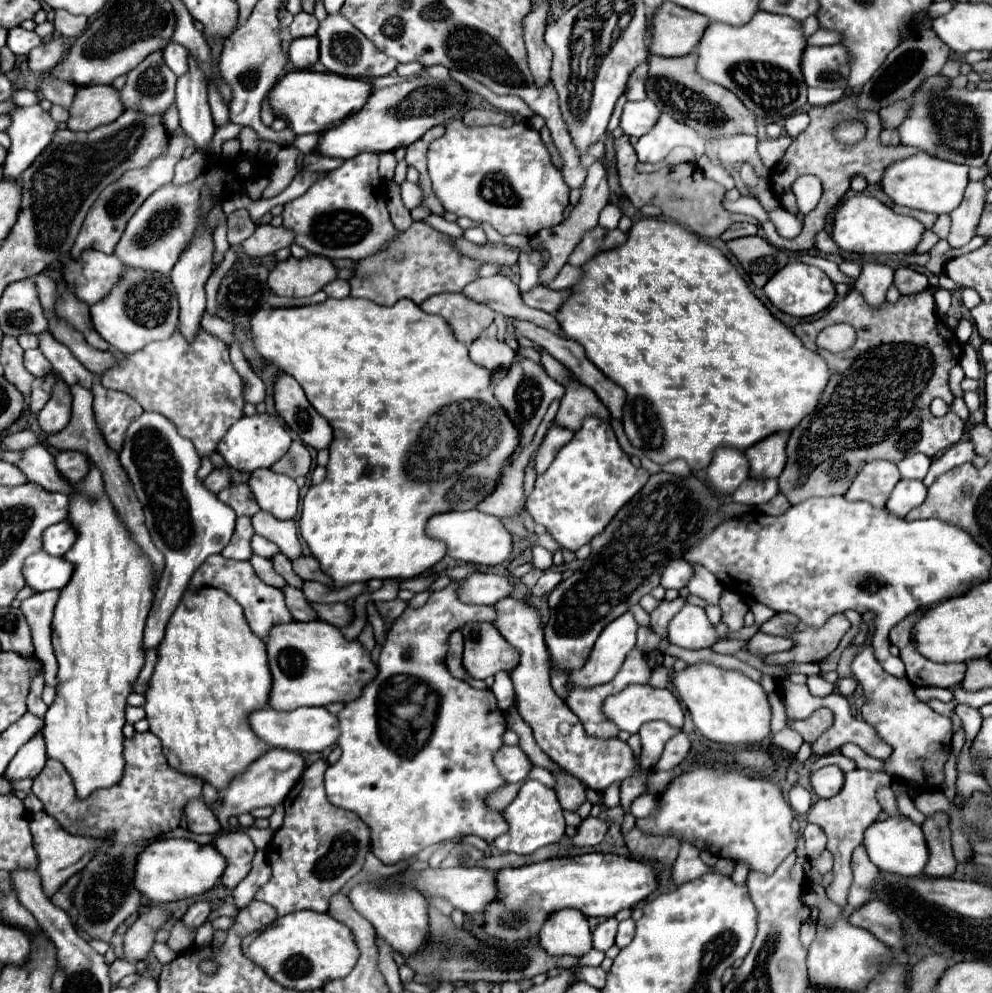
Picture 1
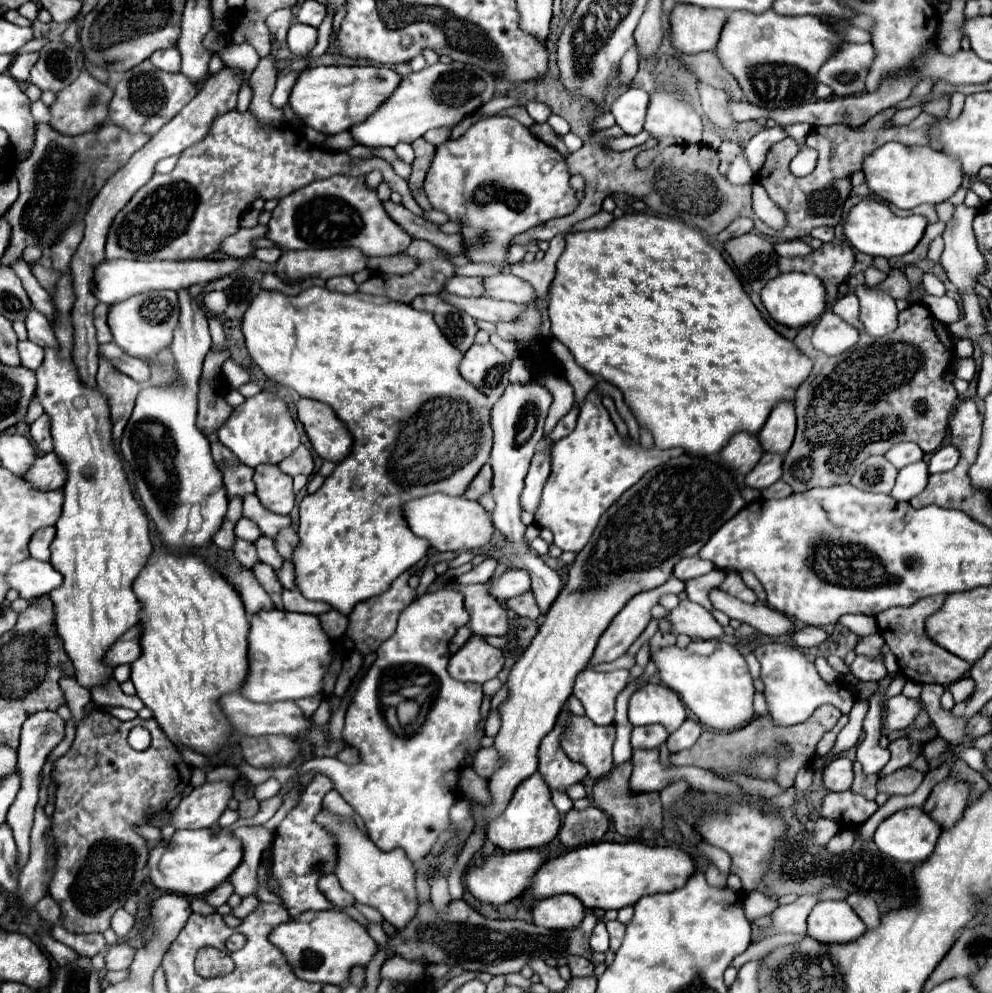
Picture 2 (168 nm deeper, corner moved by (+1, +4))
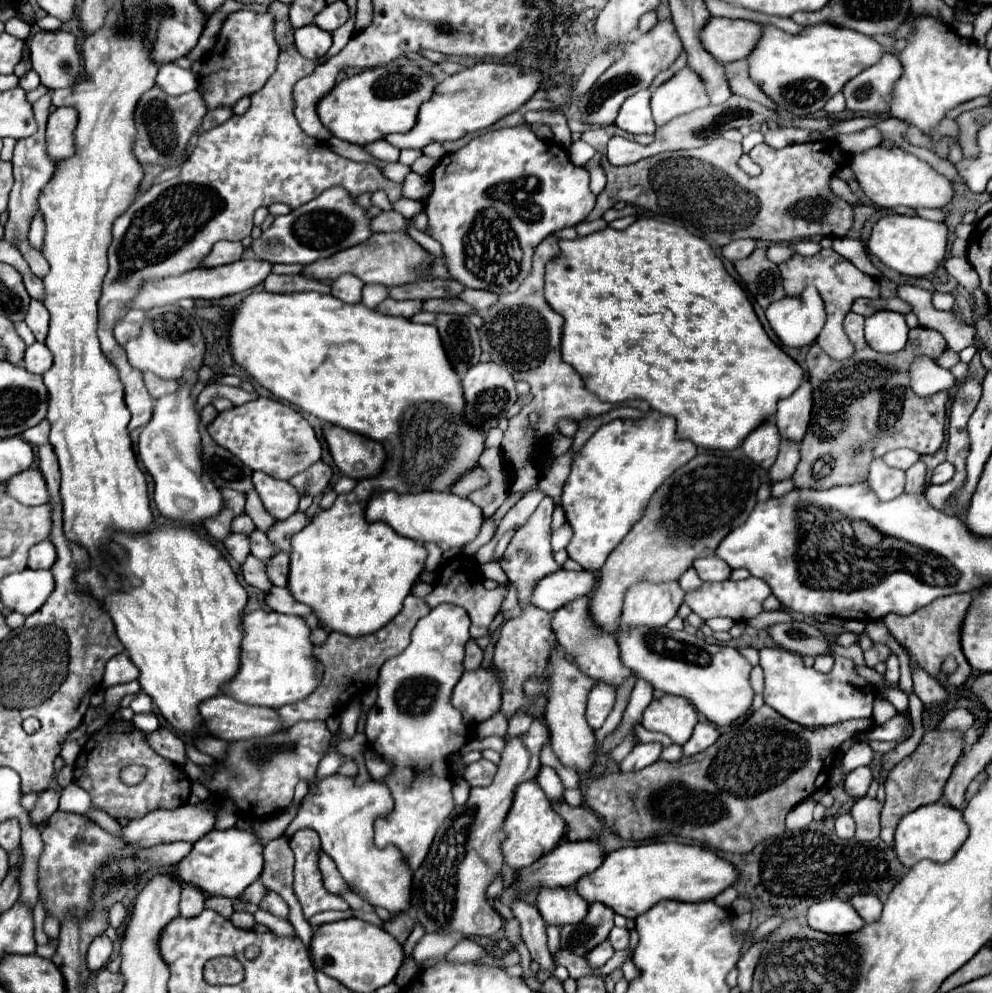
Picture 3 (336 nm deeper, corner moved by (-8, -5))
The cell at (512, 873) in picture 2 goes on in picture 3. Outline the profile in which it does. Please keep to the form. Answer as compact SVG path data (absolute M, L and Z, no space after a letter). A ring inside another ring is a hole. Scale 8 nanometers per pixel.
M583 839L583 841L565 841L563 845L555 847L551 853L535 861L533 865L517 871L519 887L529 891L533 887L561 887L561 885L575 885L581 877L593 873L605 859L605 849L597 839Z

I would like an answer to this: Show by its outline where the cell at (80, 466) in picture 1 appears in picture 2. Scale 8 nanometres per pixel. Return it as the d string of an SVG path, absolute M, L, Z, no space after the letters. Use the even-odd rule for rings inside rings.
M48 452L46 456L38 456L38 460L30 468L30 472L24 476L24 480L40 490L56 490L64 486L66 476L68 472L64 464L60 462L58 454Z

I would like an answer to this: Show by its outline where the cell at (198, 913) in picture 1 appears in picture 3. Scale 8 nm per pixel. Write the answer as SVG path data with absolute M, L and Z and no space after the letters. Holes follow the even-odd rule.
M255 881L253 885L249 885L245 891L243 891L243 899L245 901L249 901L251 899L251 903L255 903L255 905L259 905L261 903L261 899L267 895L269 891L267 891L267 887L261 883L261 881Z

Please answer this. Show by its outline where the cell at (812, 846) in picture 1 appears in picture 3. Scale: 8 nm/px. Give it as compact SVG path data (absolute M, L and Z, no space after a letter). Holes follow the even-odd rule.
M843 813L837 817L835 821L835 833L841 837L841 839L851 839L855 835L855 821L849 813Z

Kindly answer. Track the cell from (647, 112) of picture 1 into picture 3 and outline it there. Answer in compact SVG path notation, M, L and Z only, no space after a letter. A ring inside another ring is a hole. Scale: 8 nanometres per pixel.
M647 89L627 97L627 101L623 101L619 115L615 119L617 127L621 127L623 131L629 131L629 133L653 133L655 123L651 117L649 99L651 99L651 91L647 91Z

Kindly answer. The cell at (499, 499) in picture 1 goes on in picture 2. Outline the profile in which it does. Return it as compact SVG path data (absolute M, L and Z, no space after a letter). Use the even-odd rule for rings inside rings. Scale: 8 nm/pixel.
M484 464L464 496L468 500L480 500L480 496L490 494L490 492L492 492L492 468L490 468L490 464Z

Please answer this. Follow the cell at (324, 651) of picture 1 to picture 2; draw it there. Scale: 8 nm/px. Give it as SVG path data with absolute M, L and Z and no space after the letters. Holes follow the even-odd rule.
M262 610L250 618L250 624L250 674L242 686L242 696L252 702L282 702L310 698L322 692L334 652L332 640L324 632L318 616Z

